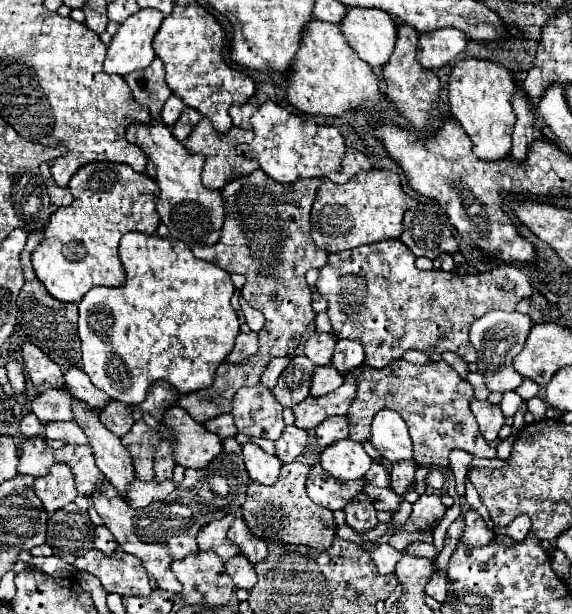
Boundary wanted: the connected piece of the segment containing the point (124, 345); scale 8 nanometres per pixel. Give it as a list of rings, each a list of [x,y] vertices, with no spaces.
[[[125,234],[119,244],[119,258],[125,269],[125,284],[121,288],[95,286],[79,302],[79,340],[83,348],[81,364],[91,384],[109,394],[109,398],[125,402],[127,406],[141,404],[147,396],[147,388],[157,380],[169,382],[179,394],[209,388],[217,366],[225,362],[239,334],[239,318],[231,306],[235,288],[229,274],[225,274],[219,266],[205,264],[195,258],[183,242],[159,238],[157,234]]]

